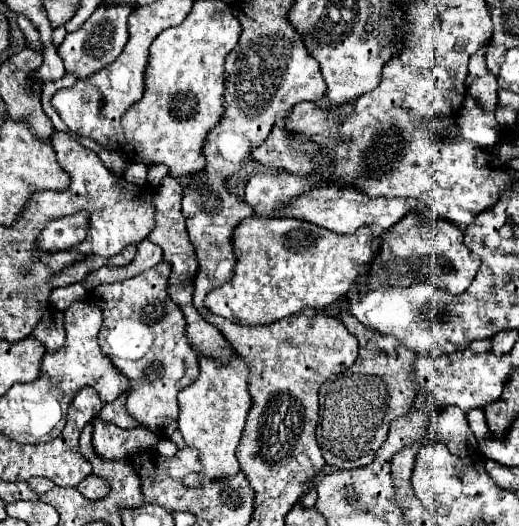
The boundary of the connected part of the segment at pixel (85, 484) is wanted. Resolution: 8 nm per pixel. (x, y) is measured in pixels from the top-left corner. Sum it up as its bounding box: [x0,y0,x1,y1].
[78,475,110,501]

